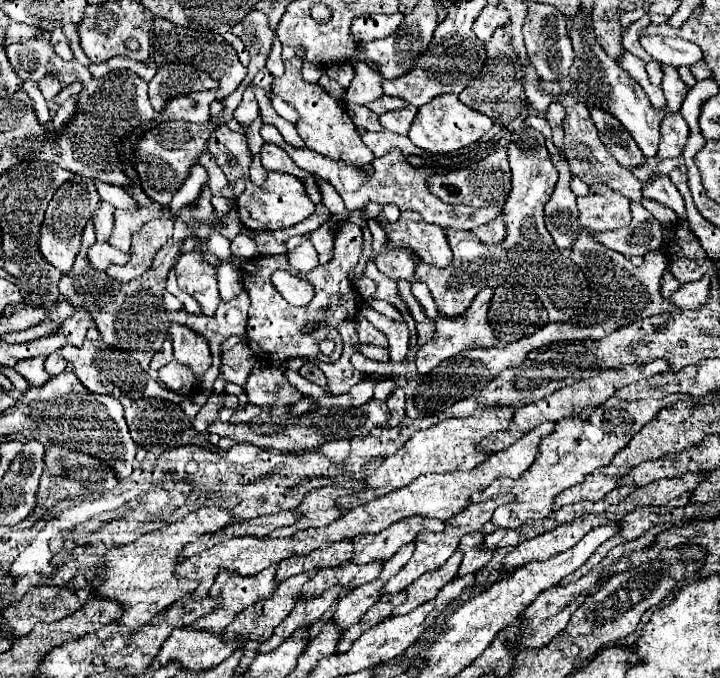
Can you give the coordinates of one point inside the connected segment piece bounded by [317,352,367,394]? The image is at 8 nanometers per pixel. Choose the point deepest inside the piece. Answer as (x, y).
(341, 375)

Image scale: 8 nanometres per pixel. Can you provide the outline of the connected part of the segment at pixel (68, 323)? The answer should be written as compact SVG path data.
M75 310L75 314L71 318L67 318L63 324L61 324L61 330L63 334L67 336L67 342L71 346L81 346L83 340L85 340L85 334L87 330L93 326L91 322L91 314L87 310Z

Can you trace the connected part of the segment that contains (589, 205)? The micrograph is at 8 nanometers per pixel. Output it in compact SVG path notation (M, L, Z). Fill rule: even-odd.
M591 184L589 194L585 198L577 198L579 222L593 230L615 230L631 224L631 200L611 190L607 184Z

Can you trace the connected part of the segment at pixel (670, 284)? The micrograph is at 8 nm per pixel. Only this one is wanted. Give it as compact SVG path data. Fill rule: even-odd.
M665 270L665 274L663 274L663 288L661 288L663 298L669 298L679 286L681 286L681 284L677 284L677 280L673 278L673 274L671 274L669 270Z

